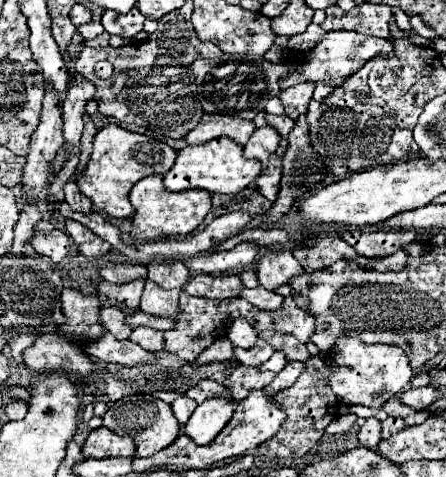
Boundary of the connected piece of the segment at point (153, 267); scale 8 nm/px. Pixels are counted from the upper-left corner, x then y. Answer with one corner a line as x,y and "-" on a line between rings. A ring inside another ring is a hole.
151,261
147,265
149,279
155,281
165,291
169,289
183,289
189,281
189,269
183,267
179,261

